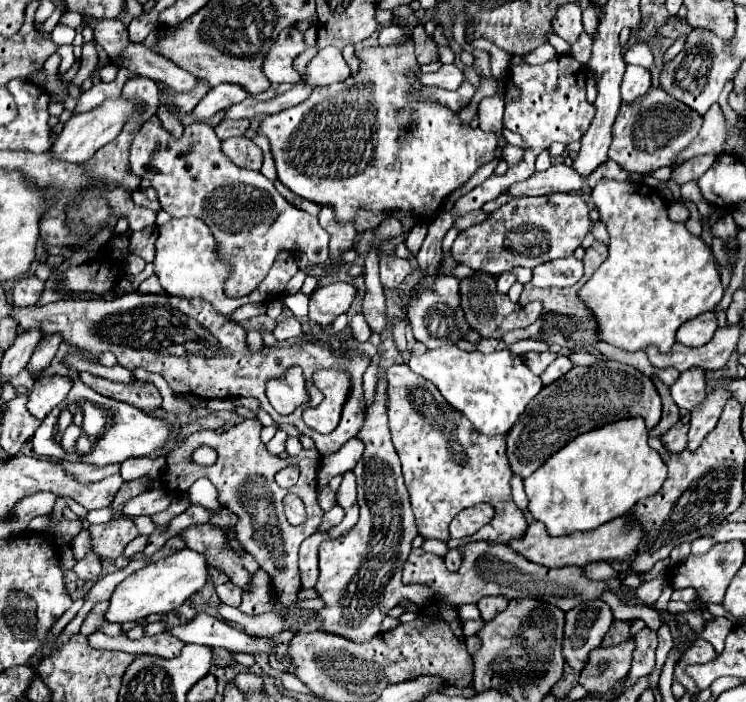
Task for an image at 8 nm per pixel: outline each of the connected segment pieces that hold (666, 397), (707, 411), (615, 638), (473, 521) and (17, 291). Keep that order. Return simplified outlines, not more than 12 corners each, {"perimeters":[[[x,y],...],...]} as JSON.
{"perimeters":[[[658,380],[654,386],[662,398],[662,418],[652,434],[666,434],[678,420],[678,406],[670,390]],[[714,388],[700,410],[692,410],[686,450],[696,450],[716,426],[730,394]],[[614,620],[600,646],[630,640],[630,620]],[[476,504],[450,524],[452,538],[464,538],[490,524],[494,508]],[[36,276],[16,280],[12,298],[16,306],[36,306],[42,280]]]}

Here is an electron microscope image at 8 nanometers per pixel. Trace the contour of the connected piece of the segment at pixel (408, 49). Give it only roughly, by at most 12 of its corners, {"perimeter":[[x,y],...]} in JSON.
{"perimeter":[[402,44],[266,116],[280,182],[420,224],[500,152]]}

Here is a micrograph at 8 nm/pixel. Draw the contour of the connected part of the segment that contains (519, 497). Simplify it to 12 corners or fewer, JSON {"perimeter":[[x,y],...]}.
{"perimeter":[[512,478],[512,496],[516,506],[526,514],[528,498],[522,478]]}

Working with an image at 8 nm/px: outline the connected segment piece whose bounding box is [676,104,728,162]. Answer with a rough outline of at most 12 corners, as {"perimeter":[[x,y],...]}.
{"perimeter":[[720,104],[704,114],[700,134],[676,162],[722,154],[728,126]]}

